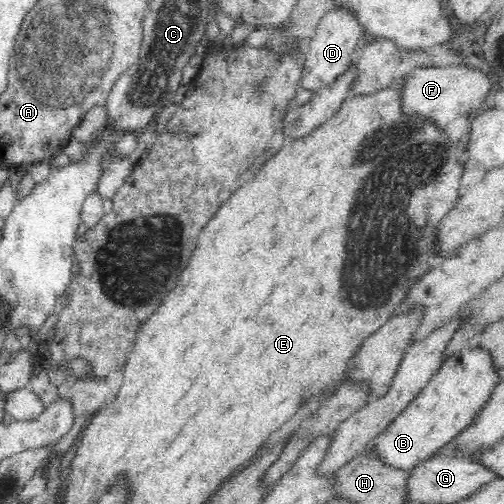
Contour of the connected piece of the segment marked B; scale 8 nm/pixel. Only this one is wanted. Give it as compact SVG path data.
M475 345L448 356L428 384L392 420L386 430L371 441L367 451L385 466L411 471L436 455L444 445L452 443L464 427L472 422L499 381L498 374L489 354Z

